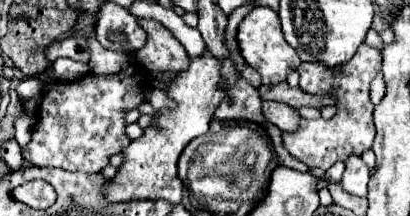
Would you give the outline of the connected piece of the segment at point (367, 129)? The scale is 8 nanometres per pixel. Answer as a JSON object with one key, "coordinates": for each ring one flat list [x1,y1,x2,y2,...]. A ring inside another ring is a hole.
{"coordinates":[[361,44,357,54,351,58,351,62,327,68,319,62,301,62,299,64,299,86,309,94,331,94,337,98,337,114,331,120,301,120,301,126,297,132,289,134,283,132,283,146,289,150,291,156,299,158,307,166,315,166,321,170,329,170,339,160,347,160,353,152,361,154,363,150,371,148,375,138,375,126,373,126,373,104,369,100,369,84,377,76,381,68,381,54,375,48,369,48,367,44]]}

